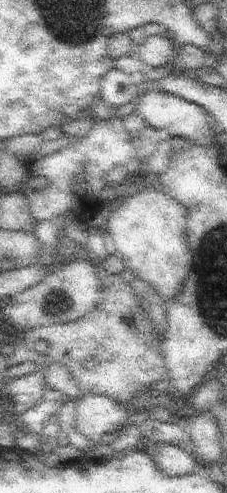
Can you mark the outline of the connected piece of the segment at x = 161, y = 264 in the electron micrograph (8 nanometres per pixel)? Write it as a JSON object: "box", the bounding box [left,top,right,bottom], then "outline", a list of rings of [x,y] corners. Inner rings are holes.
{"box":[105,183,194,302],"outline":[[[148,183],[146,186],[148,188],[141,193],[127,197],[119,209],[111,209],[110,205],[105,208],[106,229],[115,240],[117,254],[123,260],[124,269],[131,271],[135,279],[145,280],[163,301],[172,302],[184,290],[194,264],[192,247],[186,234],[188,213],[181,203],[161,191],[157,183]]]}

